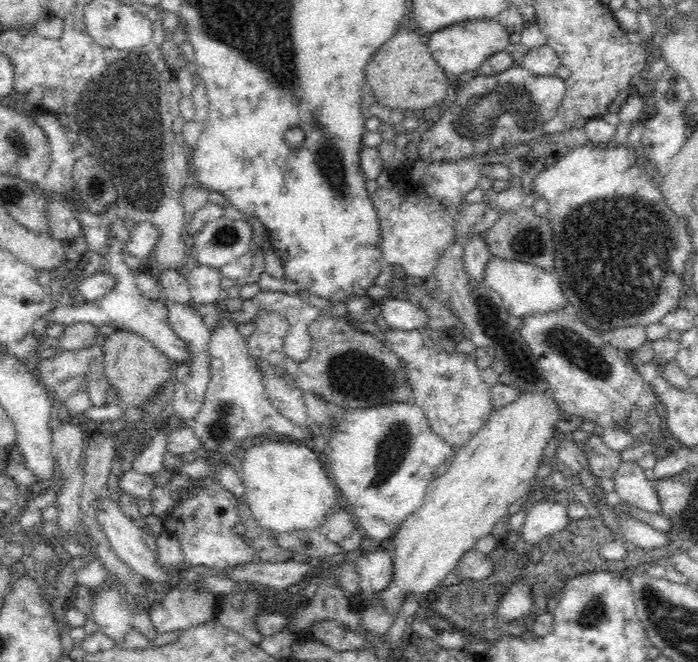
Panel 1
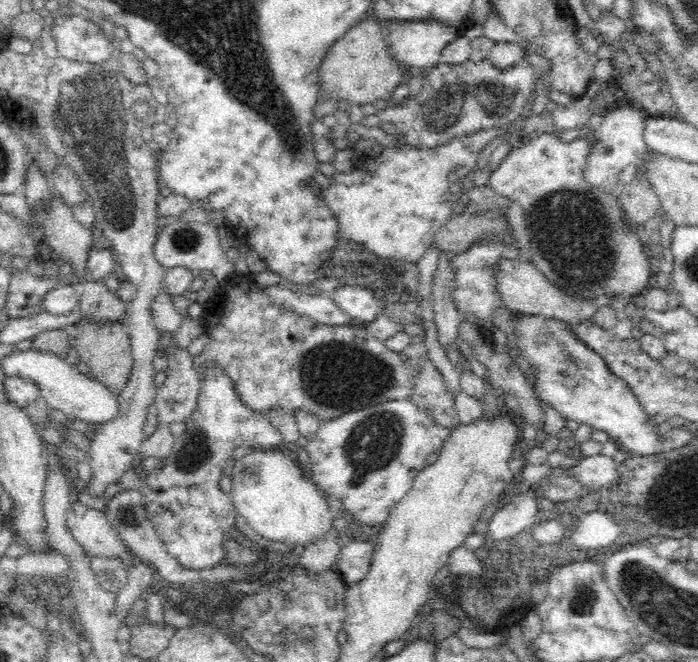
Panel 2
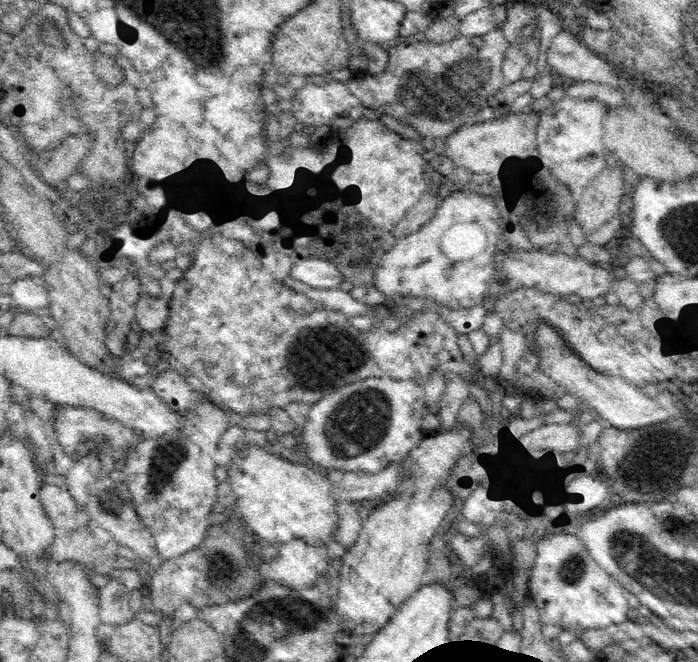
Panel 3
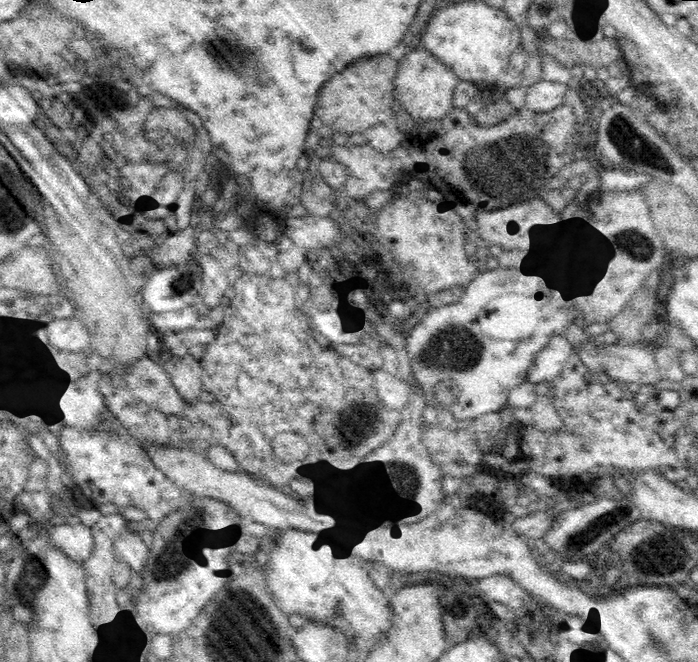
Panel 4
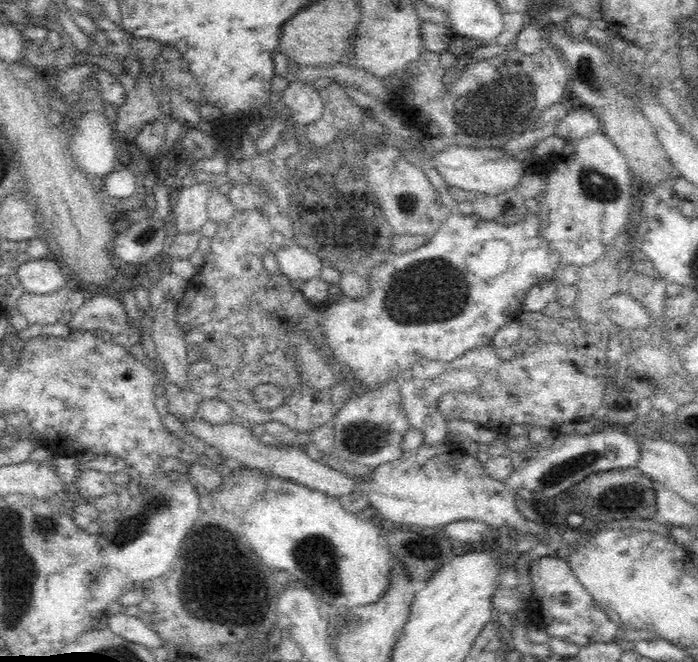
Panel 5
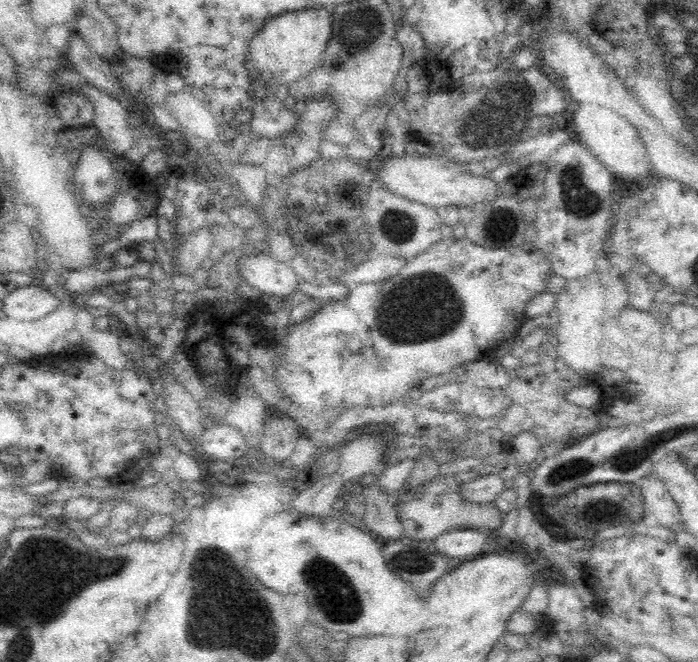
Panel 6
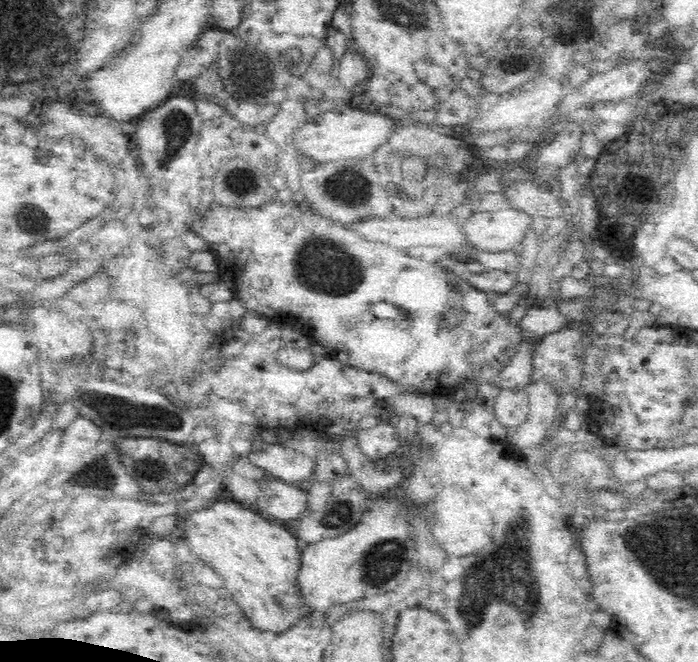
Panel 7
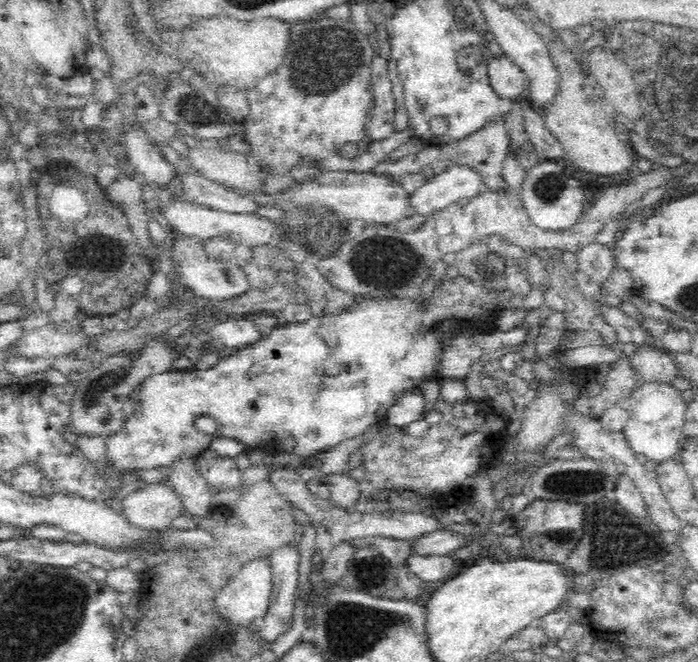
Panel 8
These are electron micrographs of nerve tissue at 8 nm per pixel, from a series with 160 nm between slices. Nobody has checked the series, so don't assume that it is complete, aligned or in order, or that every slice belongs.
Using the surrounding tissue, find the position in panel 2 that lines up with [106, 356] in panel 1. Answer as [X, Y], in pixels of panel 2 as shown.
[84, 363]

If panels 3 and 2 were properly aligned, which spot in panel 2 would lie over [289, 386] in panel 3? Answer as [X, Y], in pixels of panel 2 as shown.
[305, 407]

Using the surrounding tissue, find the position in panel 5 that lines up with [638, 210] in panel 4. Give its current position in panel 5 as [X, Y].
[616, 151]

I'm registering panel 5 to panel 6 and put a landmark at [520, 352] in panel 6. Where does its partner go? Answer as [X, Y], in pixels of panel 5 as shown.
[522, 339]

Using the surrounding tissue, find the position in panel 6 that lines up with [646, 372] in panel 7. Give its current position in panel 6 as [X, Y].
[92, 399]

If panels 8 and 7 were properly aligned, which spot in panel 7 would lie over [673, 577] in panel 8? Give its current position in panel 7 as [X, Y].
[45, 508]

